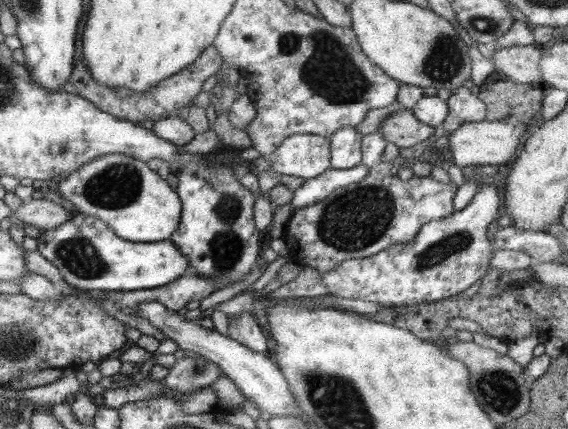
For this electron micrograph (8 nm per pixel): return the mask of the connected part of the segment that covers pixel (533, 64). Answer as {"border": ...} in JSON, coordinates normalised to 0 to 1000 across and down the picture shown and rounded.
{"border":[[[956,107],[866,110],[866,138],[873,168],[917,196],[951,198],[954,170],[949,147],[954,138]]]}

